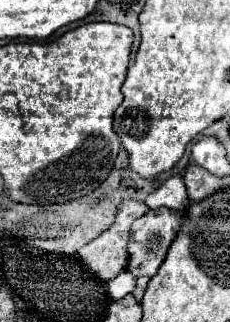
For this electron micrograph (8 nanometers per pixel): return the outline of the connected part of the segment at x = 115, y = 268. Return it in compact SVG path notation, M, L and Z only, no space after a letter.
M123 200L117 208L113 224L79 250L81 260L101 280L111 280L125 268L125 244L129 240L129 226L133 220L145 216L145 212L149 212L145 202Z

